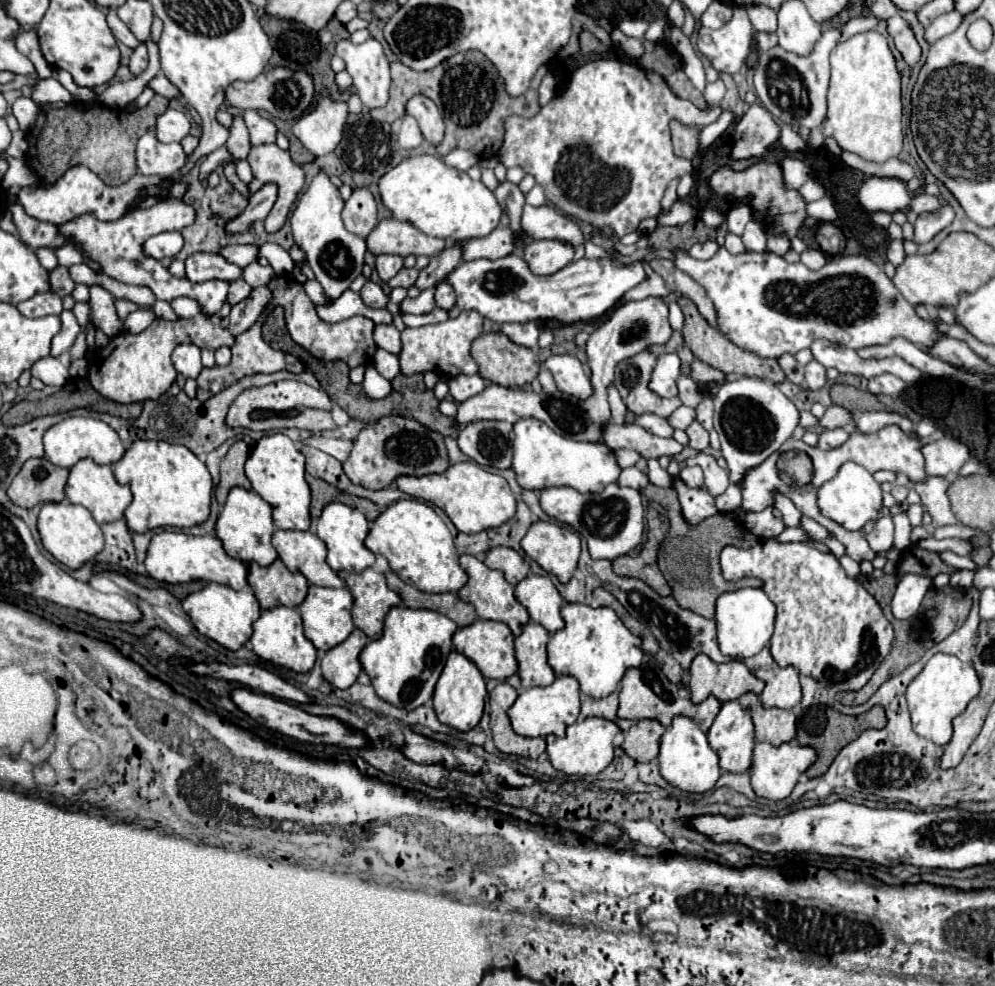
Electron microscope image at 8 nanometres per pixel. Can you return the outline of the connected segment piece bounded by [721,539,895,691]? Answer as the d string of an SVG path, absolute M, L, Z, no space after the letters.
M761 539L749 549L727 545L721 551L721 571L727 581L743 577L759 577L765 581L763 591L777 607L775 633L771 637L771 655L779 667L795 667L835 691L859 691L875 673L879 663L887 657L893 643L893 625L883 615L875 597L857 581L845 575L839 561L805 543L779 543L775 539Z

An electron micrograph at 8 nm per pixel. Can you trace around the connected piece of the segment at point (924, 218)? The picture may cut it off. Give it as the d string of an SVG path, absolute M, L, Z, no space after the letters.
M943 205L941 209L933 211L933 213L921 213L915 221L915 243L927 243L931 241L939 231L943 231L945 227L951 225L955 217L955 211L949 205Z

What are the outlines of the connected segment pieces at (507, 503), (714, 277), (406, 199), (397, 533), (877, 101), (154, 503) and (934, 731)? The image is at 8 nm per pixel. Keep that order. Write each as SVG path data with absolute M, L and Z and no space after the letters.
M455 463L445 473L425 475L425 477L399 477L397 487L403 493L409 493L417 499L425 499L437 507L441 507L453 525L463 533L479 533L491 527L503 525L507 519L515 515L517 501L507 481L501 475L485 471L477 463Z
M723 223L723 225L717 229L717 243L721 245L721 249L719 249L711 259L707 259L707 261L697 261L697 259L689 257L685 251L677 249L677 251L675 251L675 253L677 253L675 265L677 265L681 271L685 271L687 275L691 275L701 287L705 287L705 291L707 291L707 295L711 297L711 301L713 301L713 305L715 305L715 311L717 311L717 331L719 331L725 339L729 339L733 345L737 345L737 347L741 347L741 349L745 349L745 351L757 353L759 357L773 357L773 359L777 359L777 357L781 357L781 355L785 355L785 353L795 355L797 351L809 347L815 339L829 339L829 341L833 341L833 343L851 347L851 349L861 349L861 347L869 347L869 345L887 345L887 343L889 343L891 339L895 339L895 337L903 337L903 339L911 341L913 345L917 345L917 347L921 347L921 349L931 349L931 347L937 343L937 339L941 337L941 331L939 331L939 323L941 323L941 321L939 321L937 313L935 313L935 311L929 311L929 313L931 313L931 321L921 319L921 317L915 313L915 307L911 307L911 305L903 299L903 295L899 295L899 291L895 291L895 285L893 285L891 279L885 275L883 267L877 265L875 261L871 261L871 259L865 257L865 255L855 255L855 257L843 257L843 255L839 255L839 257L829 259L821 269L811 271L811 269L805 267L803 263L787 263L783 257L779 257L779 255L775 255L775 253L769 253L769 251L763 251L763 253L749 253L749 251L747 251L747 253L741 253L741 255L731 255L731 253L723 247L725 235L727 235L727 223Z
M435 155L403 159L379 179L379 195L395 219L409 221L425 235L449 241L485 237L499 225L503 215L495 195L481 181L473 181L465 171L445 165Z
M409 499L389 505L371 525L365 547L383 555L389 567L407 583L425 593L459 591L467 583L467 573L459 565L453 537L443 519L425 503Z
M865 31L837 43L831 51L829 111L823 135L833 137L841 149L857 153L865 161L883 163L897 157L903 149L901 119L901 73L885 35Z
M137 439L113 465L113 473L115 479L133 493L133 501L125 509L125 519L127 527L135 533L145 533L155 527L185 529L199 525L209 517L213 479L207 465L185 445Z
M935 653L923 671L907 687L907 705L913 721L913 731L935 745L947 745L951 739L951 721L961 715L969 701L979 695L979 677L973 665L959 661L955 655Z

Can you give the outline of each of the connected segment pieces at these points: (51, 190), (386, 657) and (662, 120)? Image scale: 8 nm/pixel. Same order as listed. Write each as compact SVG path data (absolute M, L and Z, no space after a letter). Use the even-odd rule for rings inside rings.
M75 165L75 167L67 169L63 173L63 177L49 187L35 187L35 189L23 187L19 191L19 201L31 217L49 221L53 225L63 225L85 213L89 213L101 221L115 221L115 219L127 215L129 207L141 203L147 197L161 197L161 199L169 201L169 199L183 199L185 193L187 193L187 183L177 177L145 177L145 175L137 173L127 183L123 183L119 187L109 187L89 167ZM165 181L169 181L171 185L165 187L163 185Z
M391 607L385 617L383 635L369 641L359 655L361 667L369 675L377 695L383 701L407 711L413 711L415 707L431 699L435 683L445 667L447 655L453 649L451 635L455 631L457 625L439 611Z
M597 59L579 67L567 89L547 103L535 117L523 119L513 115L505 123L505 139L499 161L505 167L523 167L545 189L547 199L565 215L587 221L607 235L623 237L637 231L643 219L661 211L663 193L673 177L681 177L691 169L687 159L679 159L671 147L669 121L679 119L691 127L703 127L719 117L721 107L699 111L693 103L671 93L665 79L637 65L617 59Z

